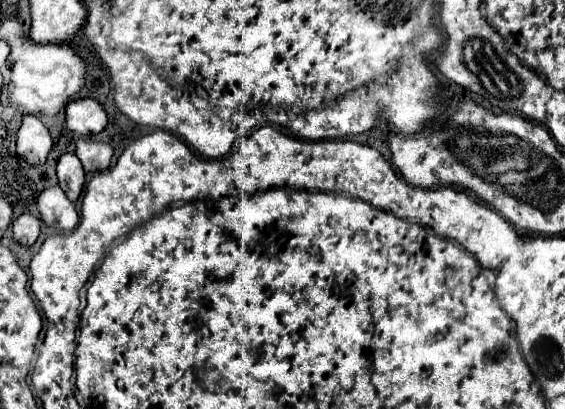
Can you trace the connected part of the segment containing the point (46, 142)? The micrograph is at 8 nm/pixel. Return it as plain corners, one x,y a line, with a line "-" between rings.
26,115
16,133
18,157
26,159
32,165
42,165
50,149
52,149
52,137
44,127
44,123
34,115

